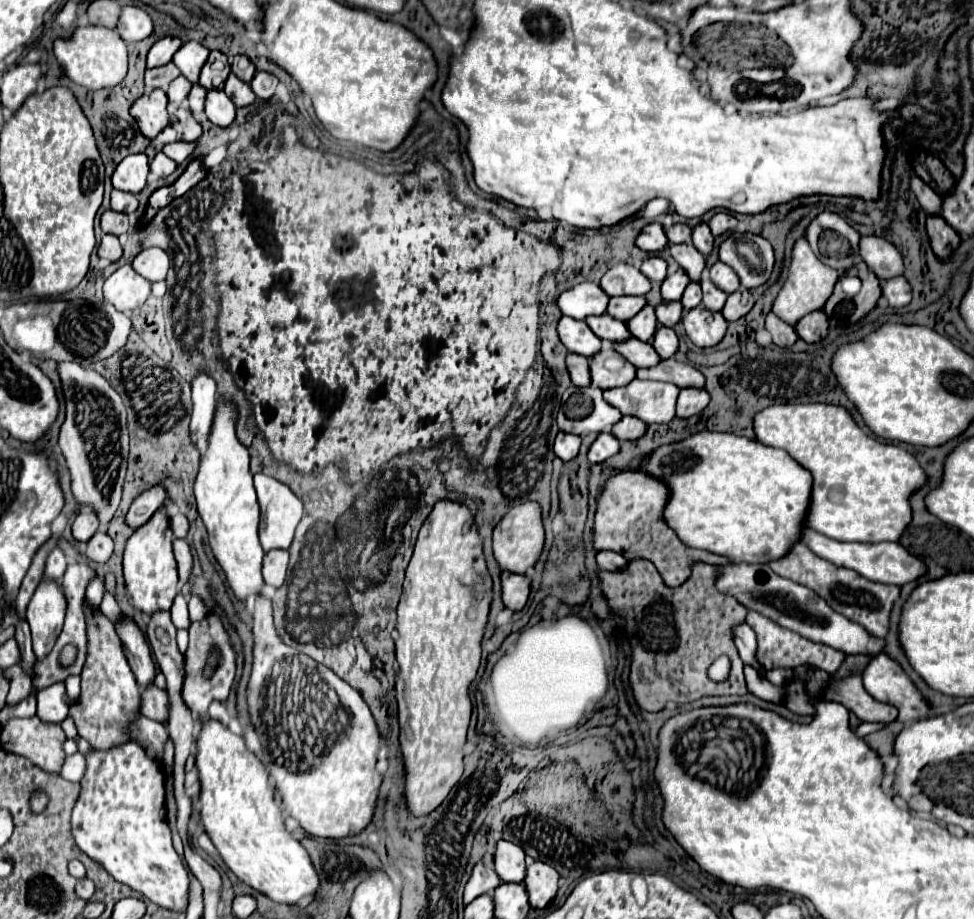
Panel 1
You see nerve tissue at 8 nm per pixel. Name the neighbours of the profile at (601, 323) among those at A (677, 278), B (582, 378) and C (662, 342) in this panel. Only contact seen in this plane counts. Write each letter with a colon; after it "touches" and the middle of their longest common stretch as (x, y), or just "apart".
A: apart
B: apart
C: apart

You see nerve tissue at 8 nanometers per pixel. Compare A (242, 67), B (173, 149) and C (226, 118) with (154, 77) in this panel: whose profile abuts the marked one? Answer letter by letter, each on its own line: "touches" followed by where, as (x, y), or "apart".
A: apart
B: apart
C: apart

